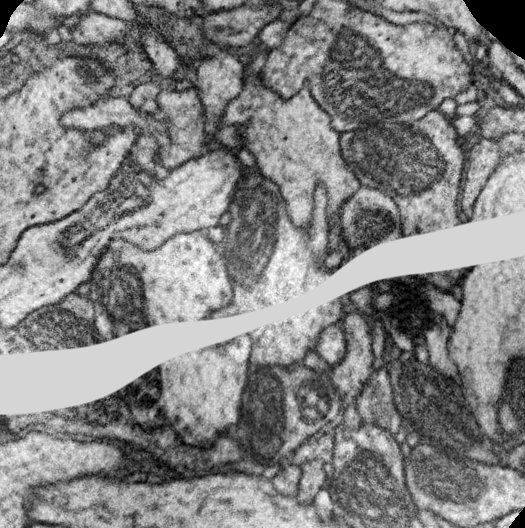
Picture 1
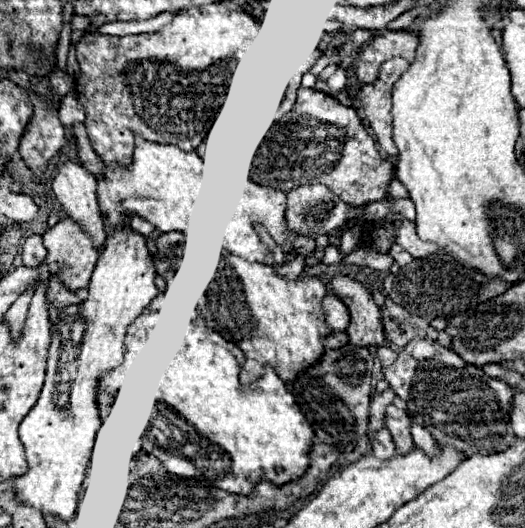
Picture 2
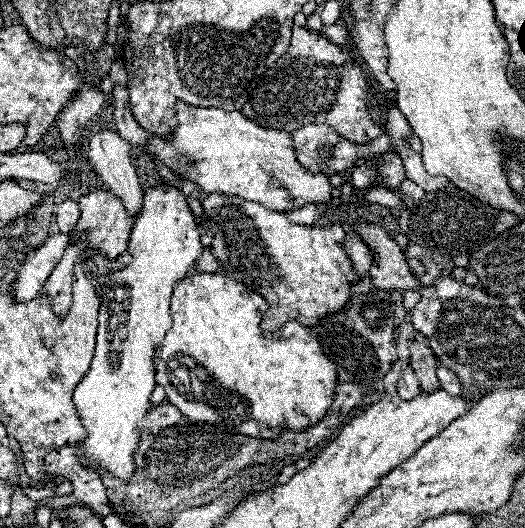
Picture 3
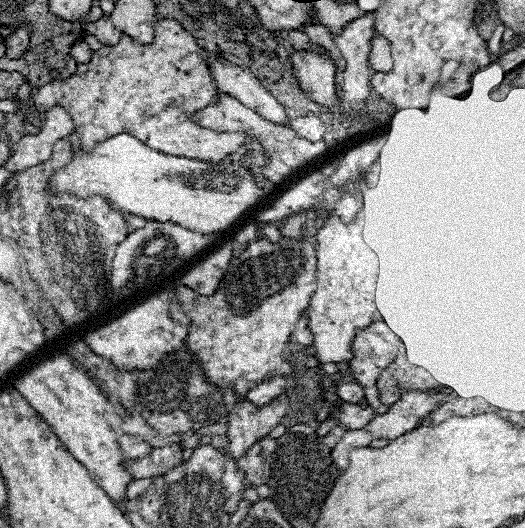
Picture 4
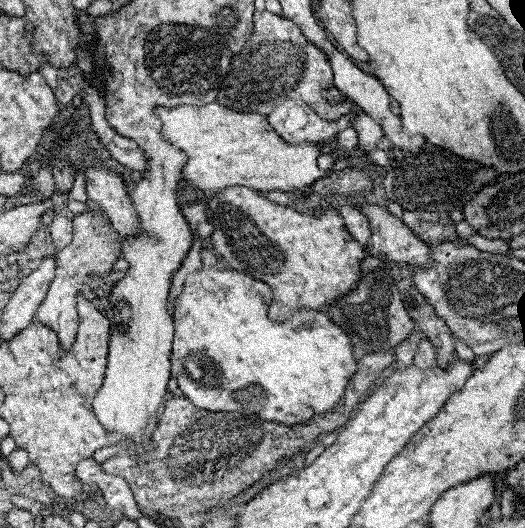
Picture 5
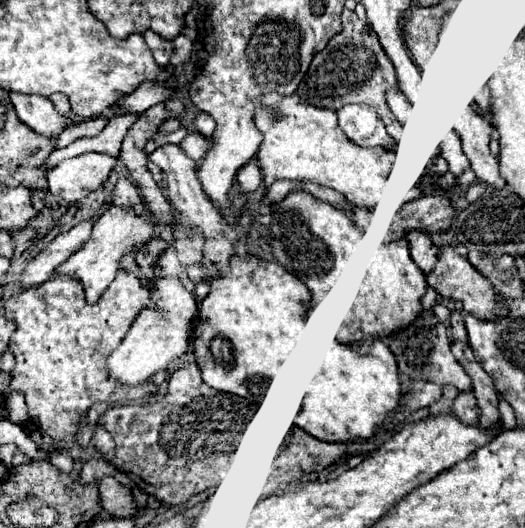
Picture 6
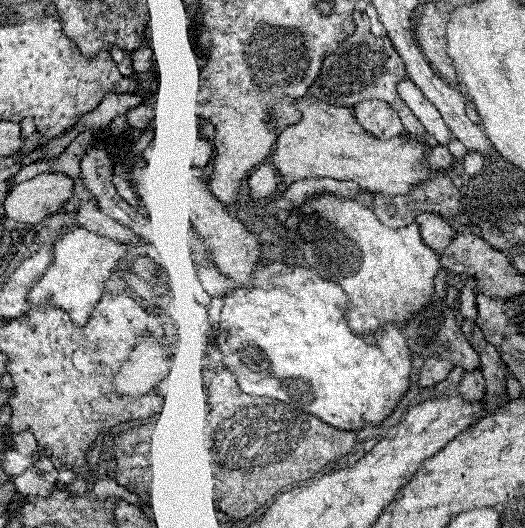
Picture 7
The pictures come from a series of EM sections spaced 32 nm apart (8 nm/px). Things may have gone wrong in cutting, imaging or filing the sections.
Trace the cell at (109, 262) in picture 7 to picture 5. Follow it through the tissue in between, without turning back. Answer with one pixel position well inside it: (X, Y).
(95, 247)

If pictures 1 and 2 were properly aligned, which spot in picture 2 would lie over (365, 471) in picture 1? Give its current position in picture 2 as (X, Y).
(425, 378)

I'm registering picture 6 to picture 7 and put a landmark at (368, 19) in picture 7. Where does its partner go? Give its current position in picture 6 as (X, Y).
(357, 20)

